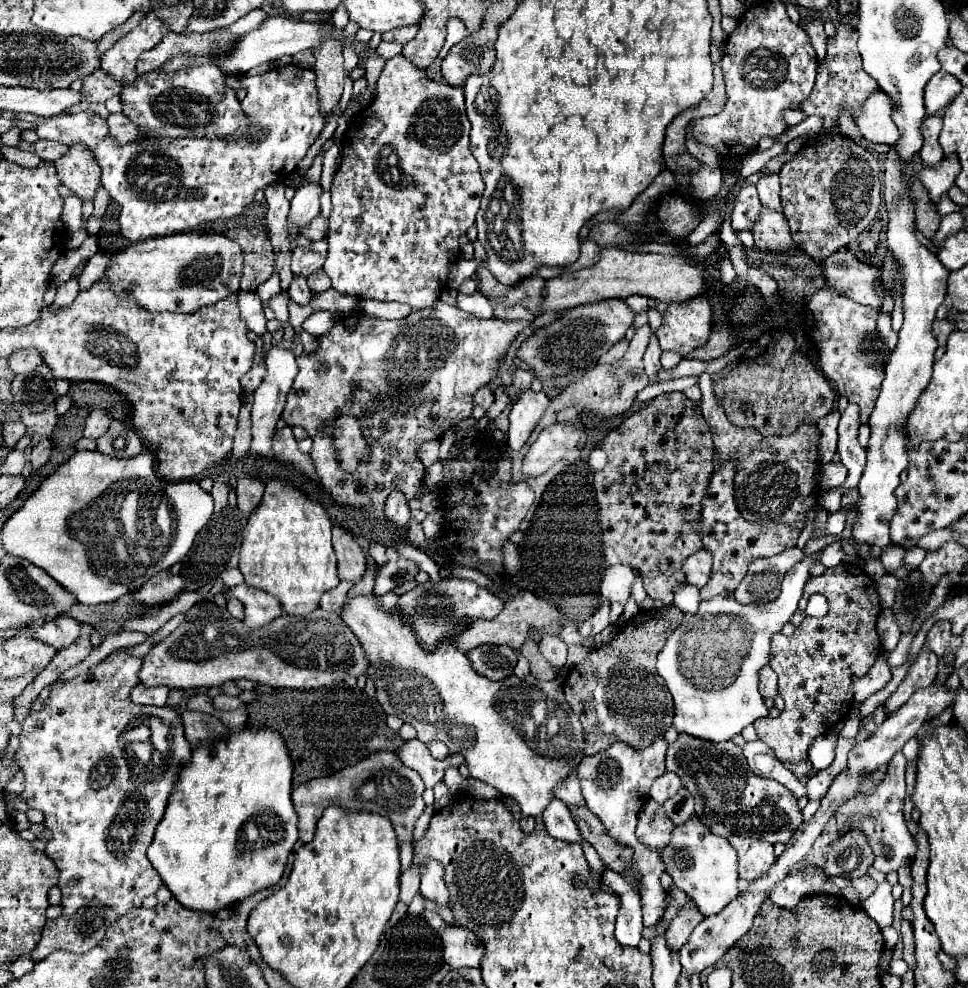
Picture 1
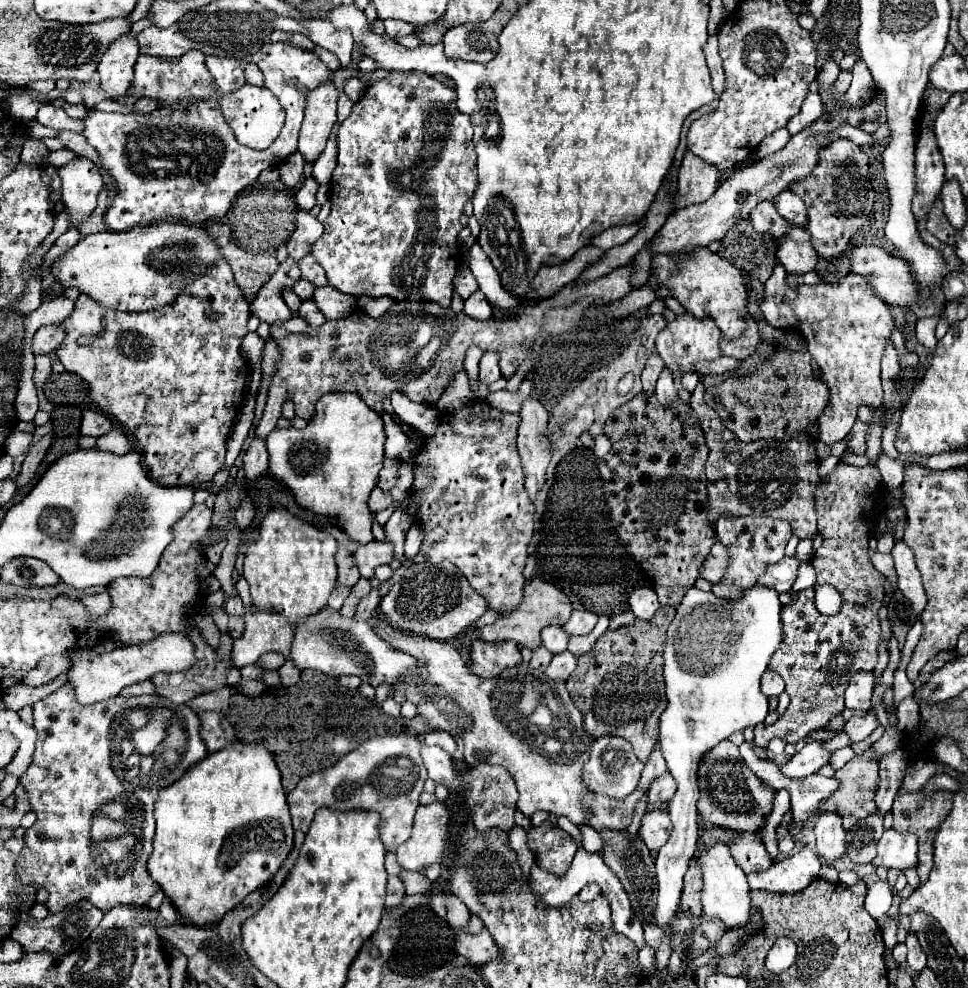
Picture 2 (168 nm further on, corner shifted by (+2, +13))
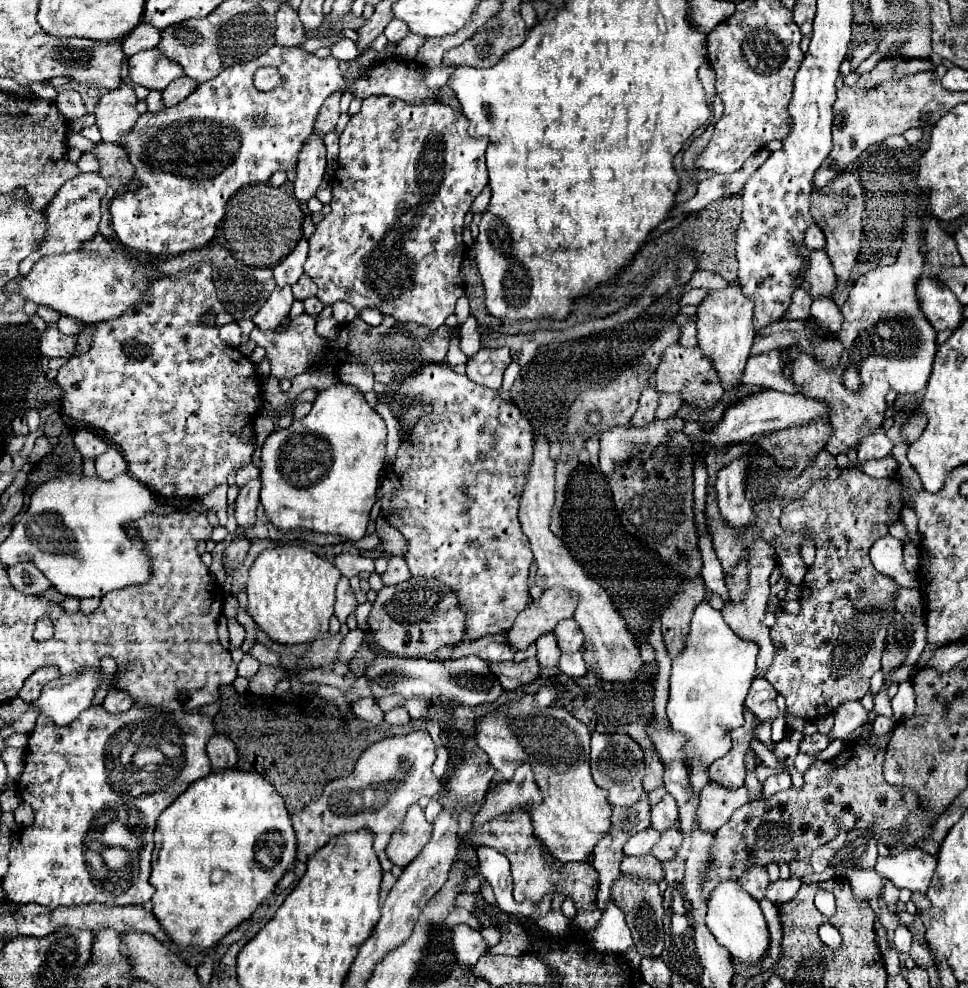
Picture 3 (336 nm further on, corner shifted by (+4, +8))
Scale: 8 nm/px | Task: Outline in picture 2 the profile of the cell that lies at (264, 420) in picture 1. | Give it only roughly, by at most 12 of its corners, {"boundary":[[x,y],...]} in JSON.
{"boundary":[[252,439],[244,455],[248,481],[266,475],[266,443]]}

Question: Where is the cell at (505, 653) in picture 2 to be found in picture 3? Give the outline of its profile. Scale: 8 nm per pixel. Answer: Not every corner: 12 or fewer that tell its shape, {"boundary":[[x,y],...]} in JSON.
{"boundary":[[536,658],[490,662],[504,690],[516,690],[538,678]]}

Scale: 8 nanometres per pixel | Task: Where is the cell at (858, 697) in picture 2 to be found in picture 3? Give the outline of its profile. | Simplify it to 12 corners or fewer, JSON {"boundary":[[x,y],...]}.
{"boundary":[[860,700],[844,702],[834,712],[832,740],[870,720]]}

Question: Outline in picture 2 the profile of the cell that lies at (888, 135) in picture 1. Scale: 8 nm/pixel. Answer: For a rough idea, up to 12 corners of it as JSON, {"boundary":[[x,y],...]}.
{"boundary":[[860,59],[842,107],[862,107],[874,95],[870,69]]}

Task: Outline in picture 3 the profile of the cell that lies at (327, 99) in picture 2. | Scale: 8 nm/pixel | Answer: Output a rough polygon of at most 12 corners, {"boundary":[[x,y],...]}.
{"boundary":[[324,138],[306,140],[294,180],[294,194],[312,198],[326,172]]}

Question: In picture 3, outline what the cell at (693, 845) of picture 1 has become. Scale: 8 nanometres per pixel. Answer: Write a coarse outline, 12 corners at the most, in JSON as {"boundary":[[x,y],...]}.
{"boundary":[[736,880],[710,892],[706,924],[738,962],[770,942],[758,902]]}

